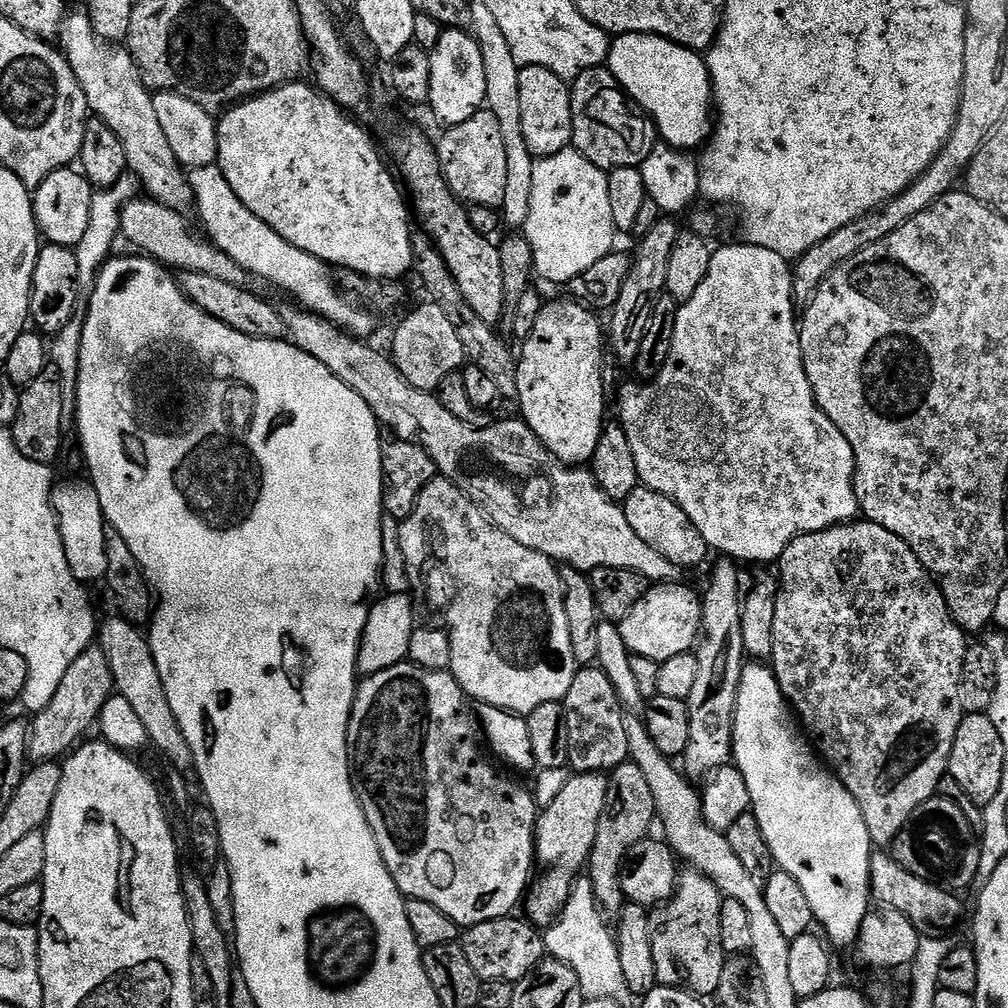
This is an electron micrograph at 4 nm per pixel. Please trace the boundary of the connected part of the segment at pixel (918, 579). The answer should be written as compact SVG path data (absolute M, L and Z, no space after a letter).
M849 522L835 524L821 532L811 532L794 538L786 546L784 555L779 561L778 591L774 606L774 646L770 657L770 667L776 676L778 686L784 699L788 701L793 713L798 717L807 739L814 745L815 751L830 765L830 771L850 790L866 826L870 830L873 845L891 846L894 838L909 827L908 824L919 813L922 802L937 795L938 784L948 774L950 750L954 746L954 734L964 721L965 712L960 701L960 679L962 662L970 643L963 628L957 626L950 610L940 593L940 587L929 576L914 550L898 534L890 534L882 526L871 522Z

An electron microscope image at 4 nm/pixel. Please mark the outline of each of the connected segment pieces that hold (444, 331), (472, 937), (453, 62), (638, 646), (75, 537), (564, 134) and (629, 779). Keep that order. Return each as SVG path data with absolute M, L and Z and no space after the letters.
M424 302L421 308L416 308L412 316L408 316L396 328L392 336L392 352L390 359L396 369L414 386L423 392L435 393L439 389L442 378L460 372L465 367L466 357L462 338L458 338L458 330L454 330L450 318L442 314L437 304Z
M515 915L503 916L490 922L478 922L472 928L465 928L459 941L474 974L482 982L501 980L515 985L526 978L545 959L543 935L527 919L516 920Z
M445 29L431 52L430 98L427 102L435 122L441 129L466 122L485 105L486 72L475 37L465 29Z
M669 582L649 587L645 591L643 598L638 602L634 602L630 614L626 614L626 618L619 621L618 627L622 634L622 642L626 642L628 651L632 655L650 658L656 661L657 664L666 662L678 654L692 652L697 647L698 641L702 636L701 603L702 600L698 592L695 592L692 588L687 588L684 582Z
M84 478L66 480L62 483L59 481L52 487L51 504L59 522L63 549L66 550L66 558L70 563L71 572L83 584L103 581L108 575L109 568L105 540L108 527L96 487L91 484L91 481Z
M526 66L518 74L518 91L520 105L522 105L522 138L526 138L526 150L536 160L558 154L562 150L572 147L572 90L569 81L562 79L558 74L546 70L546 66Z
M634 763L620 764L610 772L608 793L606 794L606 810L602 810L602 818L598 822L598 834L594 838L592 855L586 865L587 875L594 886L596 901L609 917L619 917L625 906L624 891L620 881L620 871L628 851L638 842L642 842L654 828L657 819L656 803L650 786L646 783L642 770Z

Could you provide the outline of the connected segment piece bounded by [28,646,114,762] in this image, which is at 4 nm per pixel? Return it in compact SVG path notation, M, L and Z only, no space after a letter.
M93 646L78 654L78 658L74 658L74 666L70 666L70 670L66 670L66 675L62 677L54 698L50 698L50 706L31 717L28 733L29 757L36 762L56 762L67 757L87 737L84 735L91 728L93 731L112 695L112 675L104 651Z

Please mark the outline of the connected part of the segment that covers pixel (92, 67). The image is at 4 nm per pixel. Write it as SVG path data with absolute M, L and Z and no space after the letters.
M83 11L76 12L73 16L72 13L65 15L58 44L64 55L68 57L68 65L70 70L74 70L74 78L78 78L78 86L82 86L86 94L89 113L95 119L106 122L106 126L110 126L110 130L118 134L118 139L122 141L122 147L126 150L131 175L140 179L141 189L151 199L157 200L159 204L165 204L170 210L181 214L191 213L194 201L192 188L188 185L189 173L180 167L178 158L174 158L174 150L170 150L170 142L158 123L158 114L154 111L153 93L142 82L138 66L132 60L127 47L117 46L115 43L108 43L100 38L95 33L90 18Z

